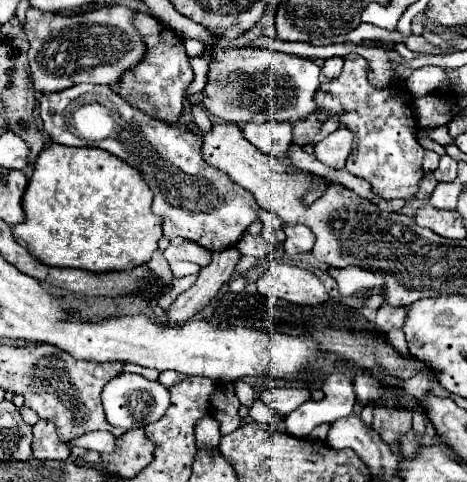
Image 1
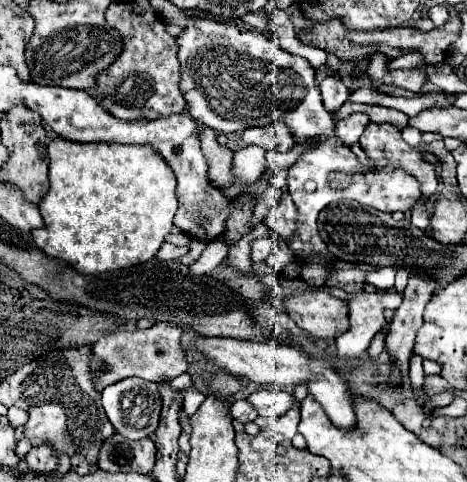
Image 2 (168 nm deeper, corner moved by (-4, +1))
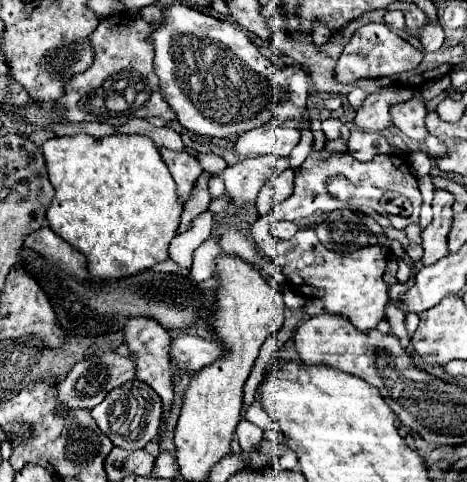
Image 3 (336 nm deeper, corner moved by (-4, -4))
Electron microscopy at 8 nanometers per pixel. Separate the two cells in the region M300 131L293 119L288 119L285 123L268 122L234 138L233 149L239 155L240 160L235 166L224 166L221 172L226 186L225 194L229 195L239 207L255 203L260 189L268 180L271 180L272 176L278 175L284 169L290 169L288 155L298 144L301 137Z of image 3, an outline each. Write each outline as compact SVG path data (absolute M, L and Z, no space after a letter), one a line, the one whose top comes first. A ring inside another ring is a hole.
M293 119L285 123L271 121L234 138L233 149L240 158L263 155L288 157L300 140L300 131Z
M263 155L240 158L235 166L224 166L221 172L225 194L239 207L255 203L264 184L284 169L290 169L288 157Z

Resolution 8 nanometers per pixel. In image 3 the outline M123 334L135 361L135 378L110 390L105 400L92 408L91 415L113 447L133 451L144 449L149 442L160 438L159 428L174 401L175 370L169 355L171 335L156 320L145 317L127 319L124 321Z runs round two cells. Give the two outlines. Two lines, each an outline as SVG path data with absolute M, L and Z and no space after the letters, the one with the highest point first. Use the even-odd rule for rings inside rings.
M133 317L124 321L123 334L124 341L128 344L128 350L135 361L135 378L148 384L160 396L165 420L174 401L175 370L169 355L171 335L156 323L156 320L145 317Z
M134 378L110 390L105 400L92 408L91 415L113 447L133 451L144 449L149 442L160 438L159 428L164 422L162 405L162 399L148 384Z

